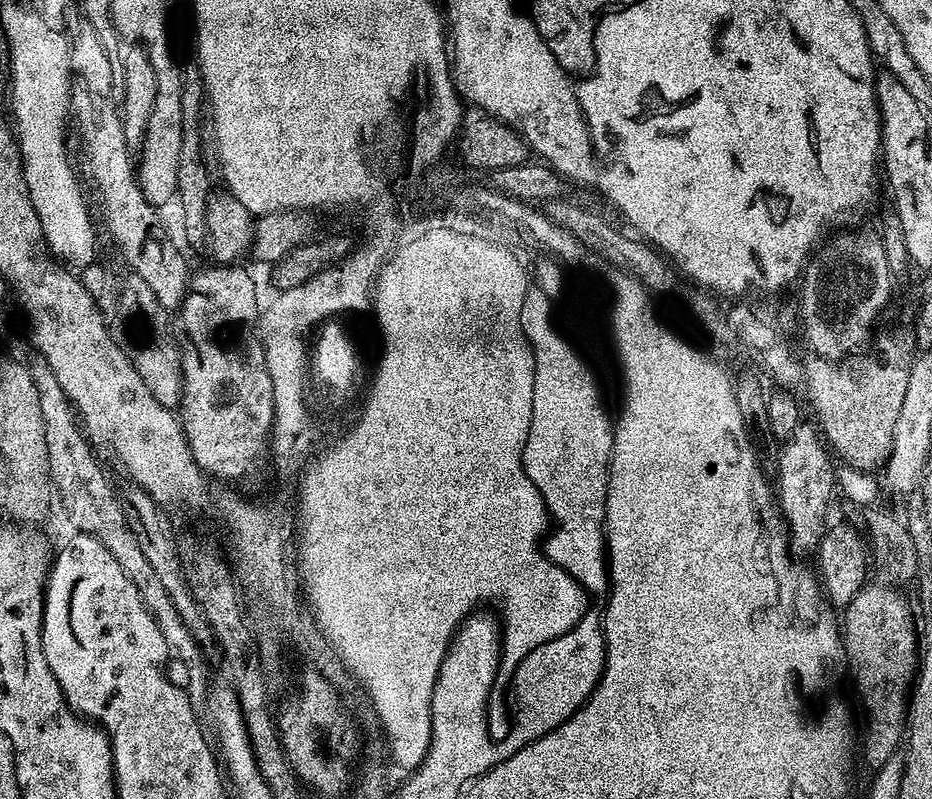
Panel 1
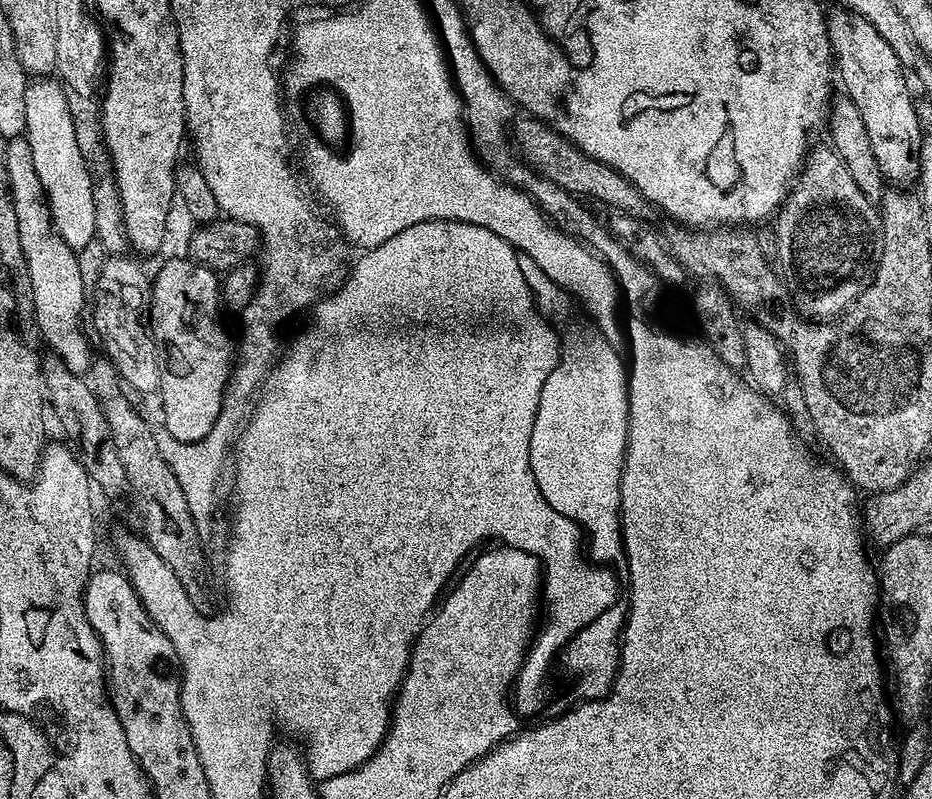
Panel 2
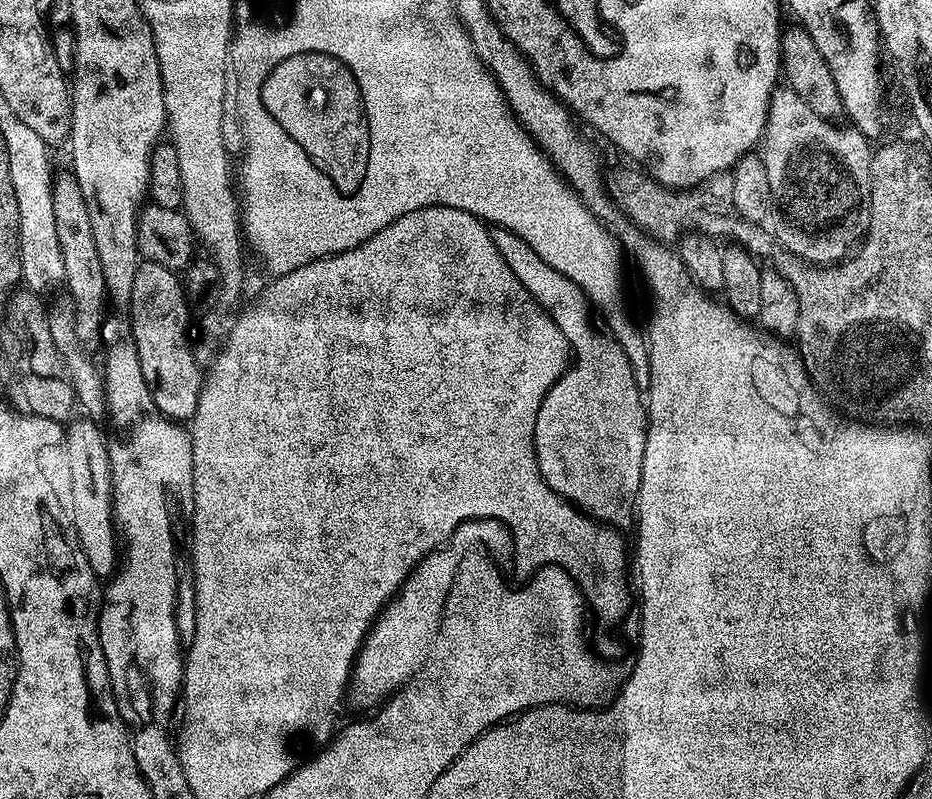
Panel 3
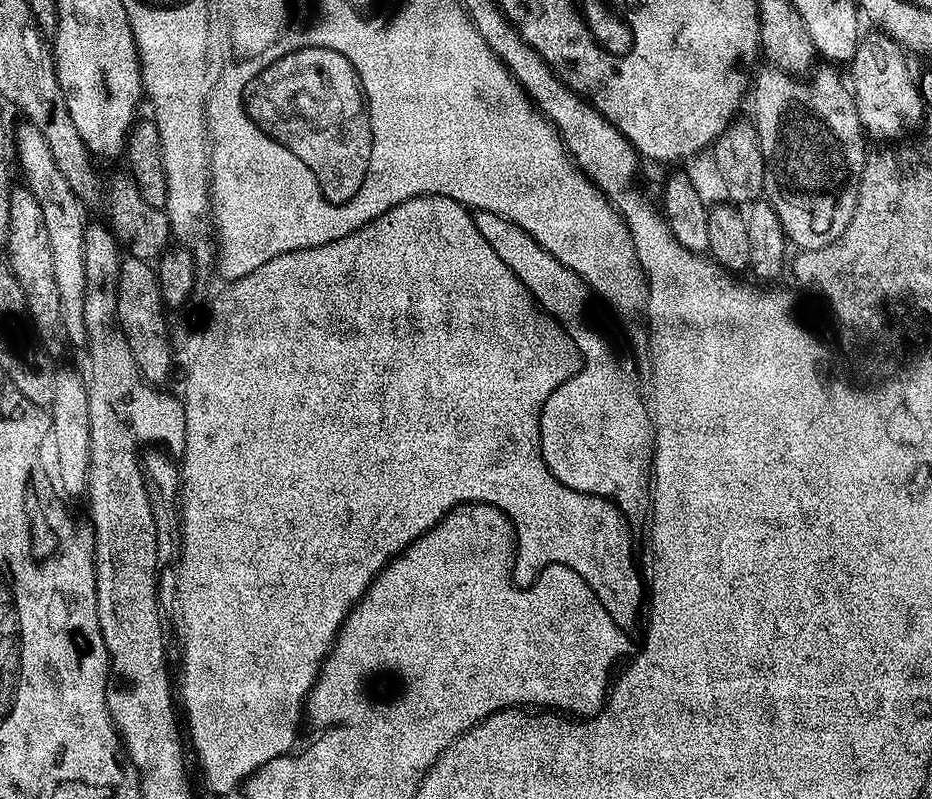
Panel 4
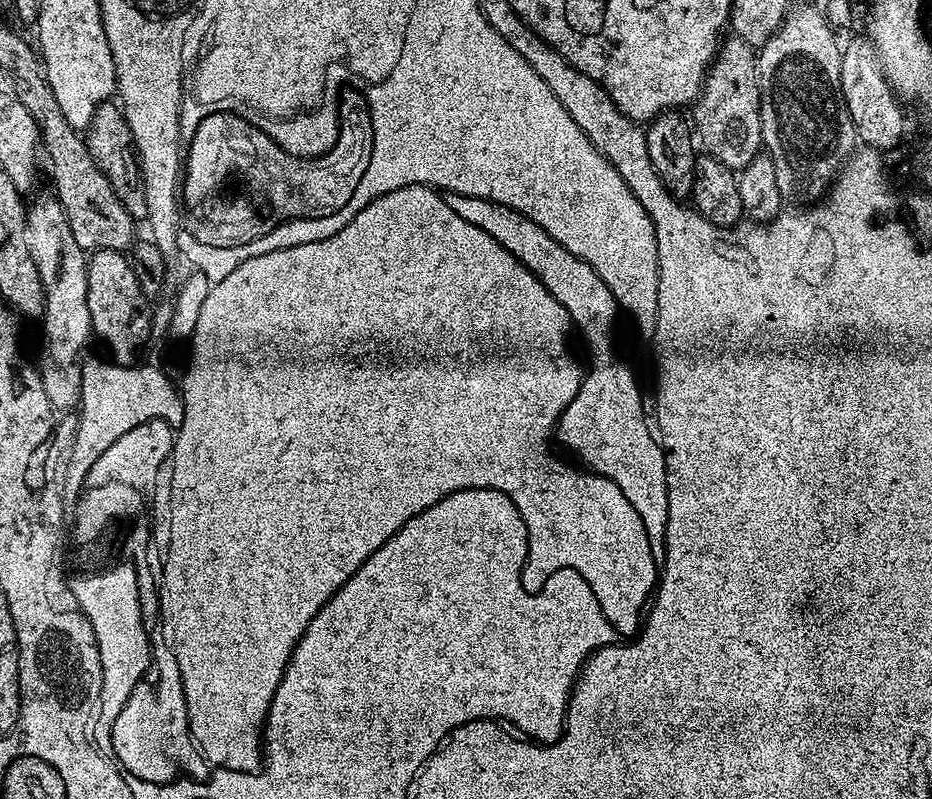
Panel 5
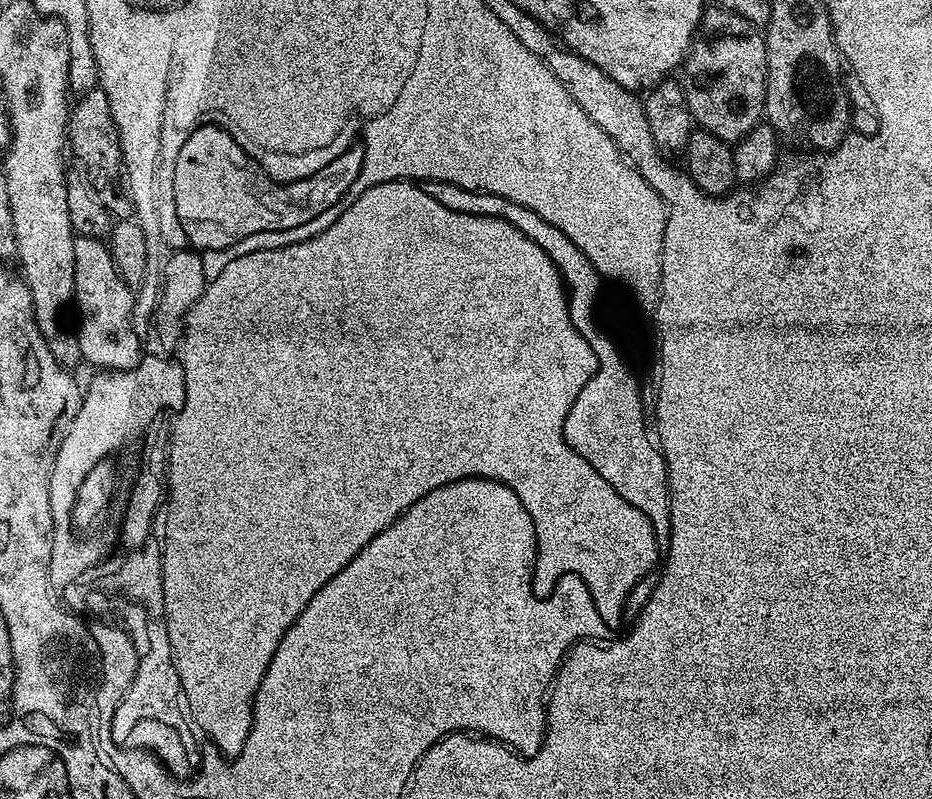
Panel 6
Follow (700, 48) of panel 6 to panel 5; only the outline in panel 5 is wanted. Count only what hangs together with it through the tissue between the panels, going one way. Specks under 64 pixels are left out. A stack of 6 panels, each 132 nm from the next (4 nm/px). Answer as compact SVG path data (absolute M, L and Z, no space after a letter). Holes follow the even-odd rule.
M735 34L721 43L712 67L704 77L704 86L694 101L694 128L705 153L738 172L747 167L763 149L760 117L760 80L757 72L758 52Z

